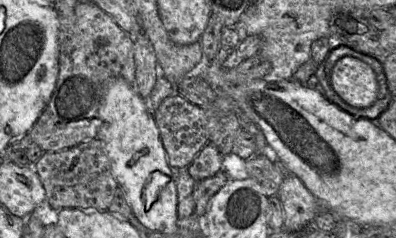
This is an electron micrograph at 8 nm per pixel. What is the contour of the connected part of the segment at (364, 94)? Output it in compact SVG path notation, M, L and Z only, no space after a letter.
M346 56L336 62L331 71L331 85L343 101L356 108L370 107L377 99L374 71L355 57Z

